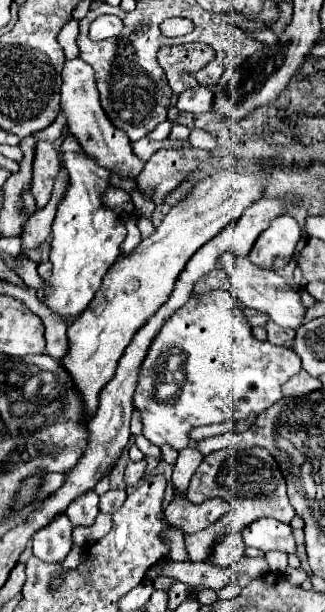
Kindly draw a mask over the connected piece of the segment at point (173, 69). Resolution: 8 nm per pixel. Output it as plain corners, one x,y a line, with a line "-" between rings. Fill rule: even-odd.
184,44
184,46
166,46
158,52
158,62
164,68
170,88
174,94
182,94
192,86
194,72
204,68
214,58
212,48
204,44

